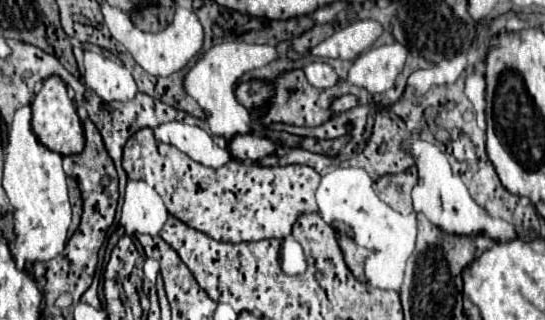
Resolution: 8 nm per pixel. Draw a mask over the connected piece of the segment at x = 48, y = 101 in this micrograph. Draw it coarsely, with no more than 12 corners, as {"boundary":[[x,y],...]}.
{"boundary":[[53,75],[35,95],[33,133],[75,155],[85,137],[65,83]]}

